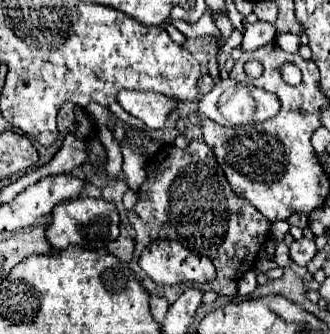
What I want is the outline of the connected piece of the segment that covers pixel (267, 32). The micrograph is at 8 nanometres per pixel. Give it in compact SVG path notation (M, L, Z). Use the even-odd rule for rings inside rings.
M257 20L255 24L245 26L245 36L243 36L241 48L243 48L243 52L249 52L249 50L257 50L273 40L275 40L275 26L269 22Z

